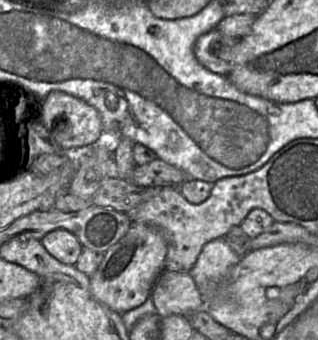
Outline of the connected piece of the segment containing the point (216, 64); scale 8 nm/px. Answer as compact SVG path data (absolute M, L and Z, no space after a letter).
M214 28L197 38L194 44L194 54L208 70L227 76L233 69L235 47L239 40Z

